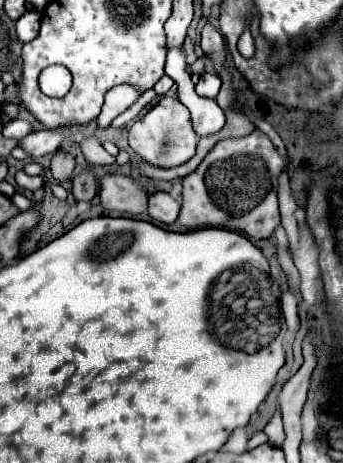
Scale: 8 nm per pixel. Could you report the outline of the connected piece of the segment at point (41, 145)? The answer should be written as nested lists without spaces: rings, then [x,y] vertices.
[[[33,131],[19,141],[19,147],[29,157],[41,157],[47,153],[55,153],[61,147],[61,135],[55,131]]]

